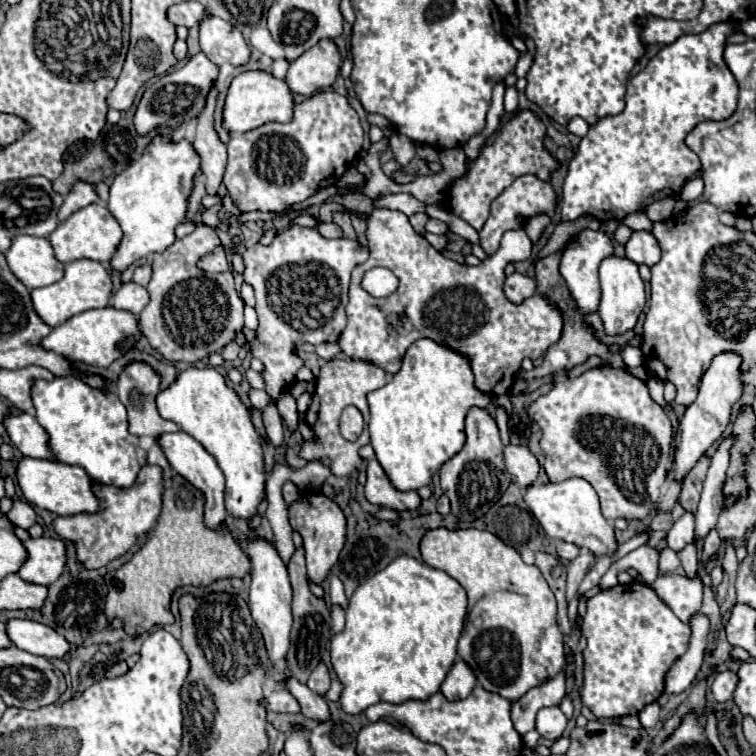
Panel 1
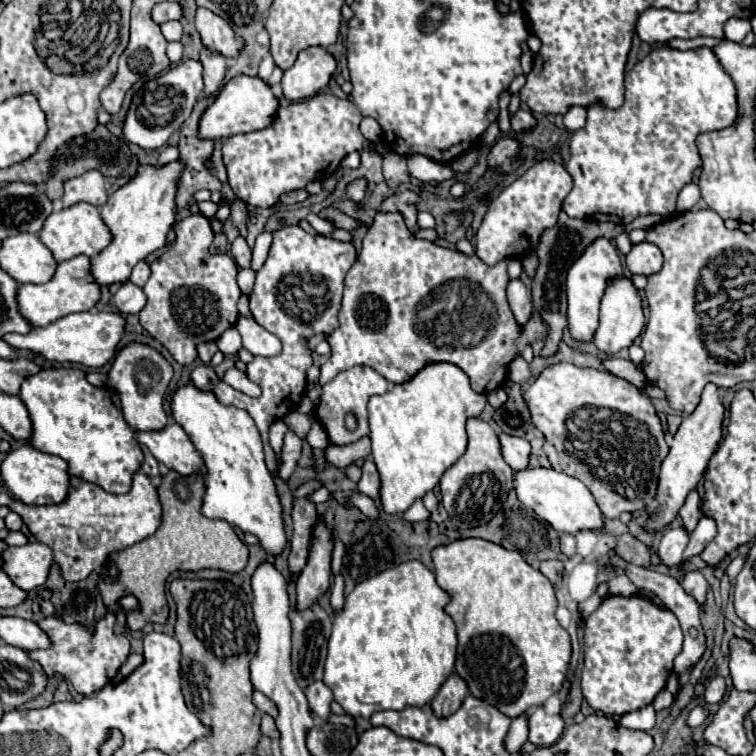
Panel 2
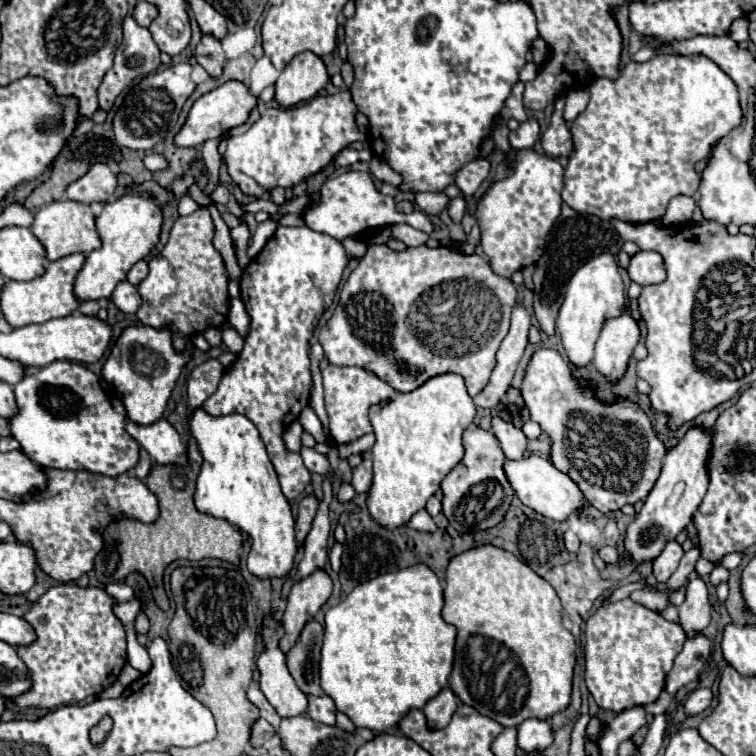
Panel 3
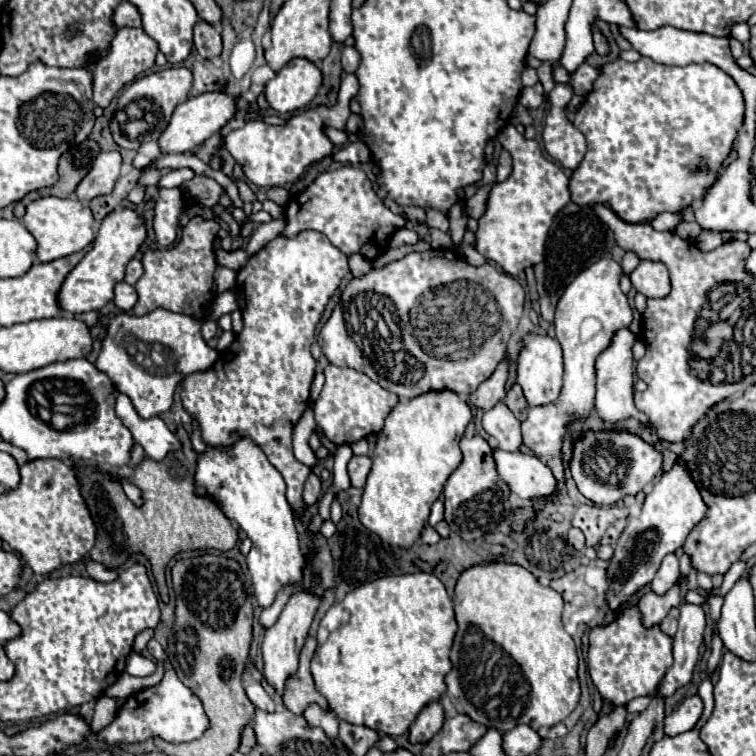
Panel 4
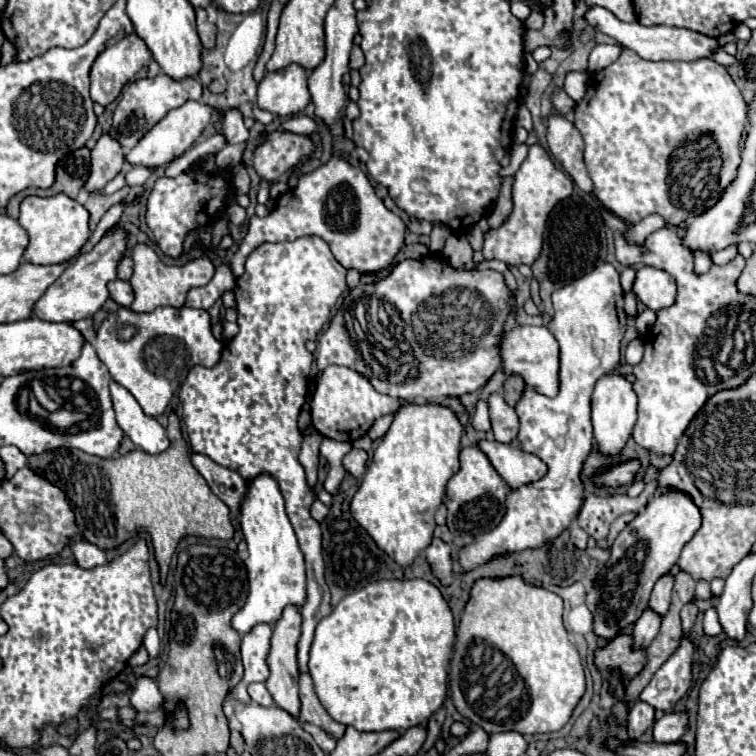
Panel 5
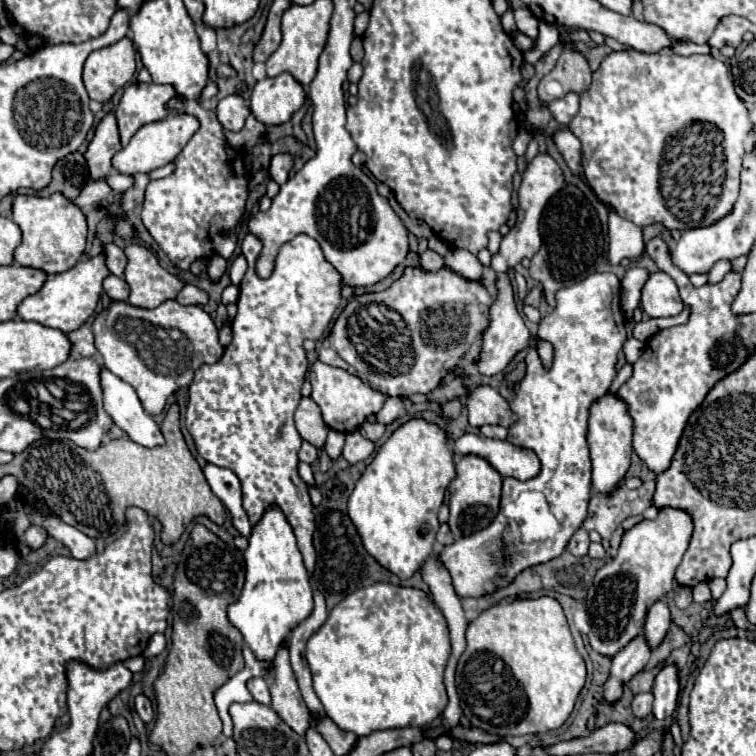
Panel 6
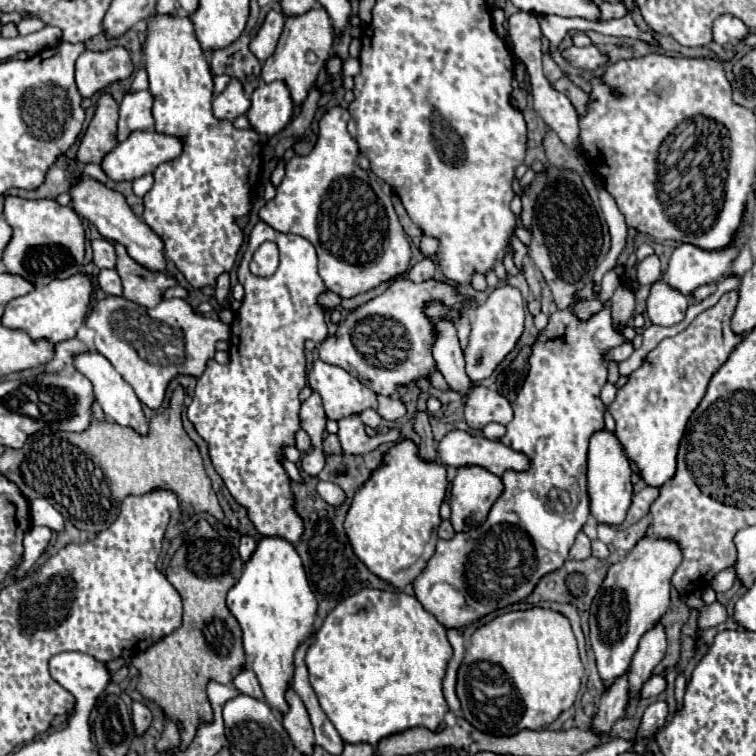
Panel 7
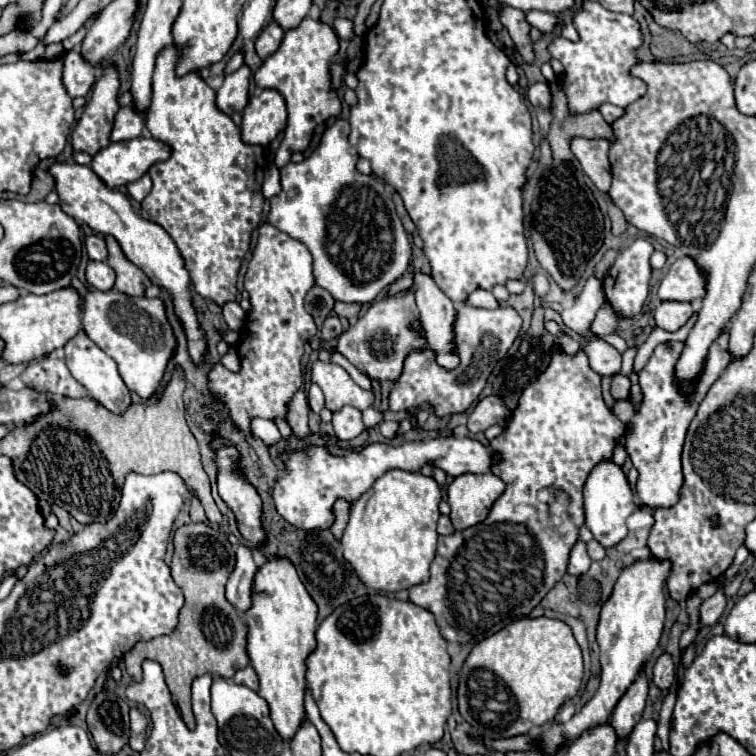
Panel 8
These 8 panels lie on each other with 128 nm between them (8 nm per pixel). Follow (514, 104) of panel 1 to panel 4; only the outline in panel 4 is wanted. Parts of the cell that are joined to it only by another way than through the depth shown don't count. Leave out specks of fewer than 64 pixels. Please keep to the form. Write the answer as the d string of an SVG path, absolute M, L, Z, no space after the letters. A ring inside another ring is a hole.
M512 124L500 130L498 142L512 154L514 170L506 182L496 182L490 192L486 214L478 220L476 250L506 274L518 276L544 258L548 228L558 210L570 202L568 176L558 164L548 162L536 140L526 140Z

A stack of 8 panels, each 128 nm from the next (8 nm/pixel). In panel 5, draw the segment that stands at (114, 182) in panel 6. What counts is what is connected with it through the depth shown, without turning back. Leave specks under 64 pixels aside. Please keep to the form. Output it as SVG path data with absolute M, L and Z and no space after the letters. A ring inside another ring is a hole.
M124 164L122 174L124 174L128 186L142 186L142 184L148 180L148 176L152 174L152 168L144 168L144 166L128 166L128 164Z

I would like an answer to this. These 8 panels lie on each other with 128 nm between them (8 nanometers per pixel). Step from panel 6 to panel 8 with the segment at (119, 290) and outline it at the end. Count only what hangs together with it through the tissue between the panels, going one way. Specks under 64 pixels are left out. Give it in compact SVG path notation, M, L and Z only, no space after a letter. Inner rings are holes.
M90 260L88 266L86 266L86 280L88 280L90 286L106 292L106 290L114 288L116 274L112 272L112 268L106 262L94 262L94 260Z

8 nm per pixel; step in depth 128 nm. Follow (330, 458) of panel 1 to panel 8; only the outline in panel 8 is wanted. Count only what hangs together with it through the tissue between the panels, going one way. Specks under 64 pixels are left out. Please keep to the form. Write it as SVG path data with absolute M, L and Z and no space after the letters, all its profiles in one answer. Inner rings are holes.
M316 360L310 370L310 380L320 386L326 398L326 408L332 412L348 404L358 410L366 410L374 402L374 394L370 390L360 388L338 364Z

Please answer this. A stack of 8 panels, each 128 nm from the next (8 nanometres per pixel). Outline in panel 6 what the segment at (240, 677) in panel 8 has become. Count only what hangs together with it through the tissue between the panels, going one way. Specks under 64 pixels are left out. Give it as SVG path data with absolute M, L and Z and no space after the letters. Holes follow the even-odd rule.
M250 678L248 682L246 682L246 686L248 686L248 690L250 690L250 694L254 696L254 700L256 702L260 702L260 704L270 704L270 692L268 692L268 682L264 680L264 678Z

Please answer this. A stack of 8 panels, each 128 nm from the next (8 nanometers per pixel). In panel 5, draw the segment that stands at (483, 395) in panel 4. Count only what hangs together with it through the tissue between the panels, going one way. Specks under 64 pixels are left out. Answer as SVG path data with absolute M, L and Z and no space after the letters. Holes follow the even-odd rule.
M478 400L476 404L476 414L472 418L472 426L480 432L492 432L492 424L490 424L490 418L488 418L488 406L484 400Z

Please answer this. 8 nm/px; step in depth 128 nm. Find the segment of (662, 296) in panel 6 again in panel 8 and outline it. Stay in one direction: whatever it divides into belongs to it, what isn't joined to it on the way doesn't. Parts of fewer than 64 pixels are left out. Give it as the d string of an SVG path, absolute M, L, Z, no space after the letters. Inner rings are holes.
M660 302L656 308L656 326L666 330L666 332L676 332L680 330L690 316L694 314L692 304L684 304L684 302Z

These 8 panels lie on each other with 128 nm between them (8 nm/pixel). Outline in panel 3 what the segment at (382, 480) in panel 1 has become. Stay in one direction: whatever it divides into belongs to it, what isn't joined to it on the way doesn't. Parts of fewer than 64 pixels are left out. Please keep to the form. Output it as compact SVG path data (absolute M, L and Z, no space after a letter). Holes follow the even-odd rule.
M364 458L356 468L352 468L352 486L356 492L368 492L372 484L372 460ZM420 510L418 514L414 514L412 520L408 522L408 526L418 530L418 532L436 532L436 524L434 524L434 520L430 518L430 514L426 510Z

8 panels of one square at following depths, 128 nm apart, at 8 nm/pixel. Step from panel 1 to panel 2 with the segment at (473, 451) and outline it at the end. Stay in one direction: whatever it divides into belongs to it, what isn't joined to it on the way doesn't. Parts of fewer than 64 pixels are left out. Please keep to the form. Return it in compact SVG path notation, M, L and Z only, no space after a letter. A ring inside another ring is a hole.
M470 418L466 424L466 432L468 432L468 450L454 466L450 466L444 472L440 480L442 504L452 524L460 530L488 524L492 516L496 516L496 512L500 510L508 492L514 486L514 472L502 458L498 434L494 432L494 428L480 418Z

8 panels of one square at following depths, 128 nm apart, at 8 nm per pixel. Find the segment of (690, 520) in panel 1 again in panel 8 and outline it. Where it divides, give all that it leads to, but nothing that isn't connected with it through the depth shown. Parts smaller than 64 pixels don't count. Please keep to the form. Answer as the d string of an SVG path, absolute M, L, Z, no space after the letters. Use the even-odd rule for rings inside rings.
M642 672L640 678L622 696L610 718L610 726L614 728L618 740L626 740L634 730L634 726L640 722L646 696L648 696L648 682L646 682L646 674Z

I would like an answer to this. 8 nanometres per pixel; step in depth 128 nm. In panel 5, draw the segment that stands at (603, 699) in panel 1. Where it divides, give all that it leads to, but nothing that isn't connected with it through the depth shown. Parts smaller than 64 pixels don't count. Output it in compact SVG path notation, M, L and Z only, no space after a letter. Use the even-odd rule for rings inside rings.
M620 634L606 648L598 648L594 660L600 670L618 668L626 680L632 680L646 666L646 650L632 650L632 638Z

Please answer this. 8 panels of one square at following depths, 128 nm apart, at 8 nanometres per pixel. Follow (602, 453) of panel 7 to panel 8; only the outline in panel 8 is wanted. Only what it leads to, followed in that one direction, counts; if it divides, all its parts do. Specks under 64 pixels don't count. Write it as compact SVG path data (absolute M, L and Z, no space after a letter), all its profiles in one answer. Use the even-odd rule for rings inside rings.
M612 460L600 462L588 476L584 486L584 512L586 512L586 526L590 528L594 540L598 540L604 548L616 546L622 538L626 538L626 518L634 514L636 510L634 494L630 490L630 484L622 472L620 466L616 466Z

